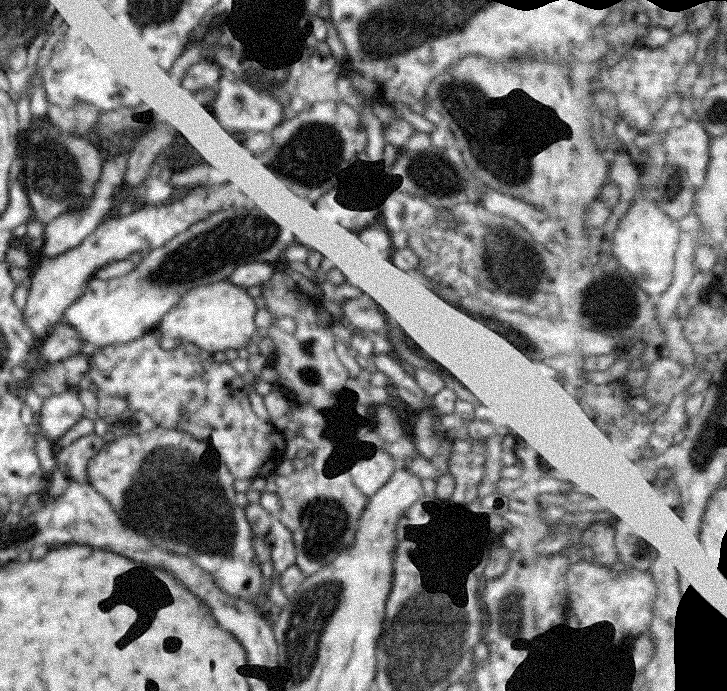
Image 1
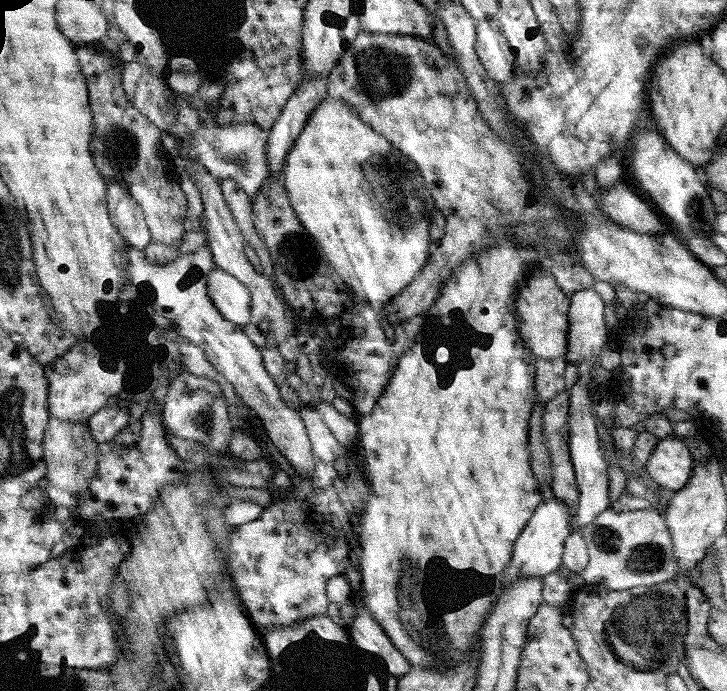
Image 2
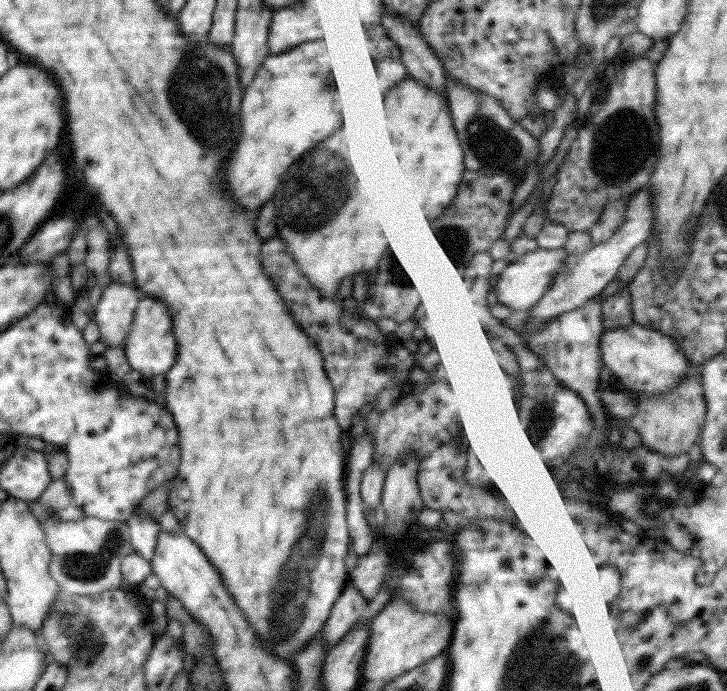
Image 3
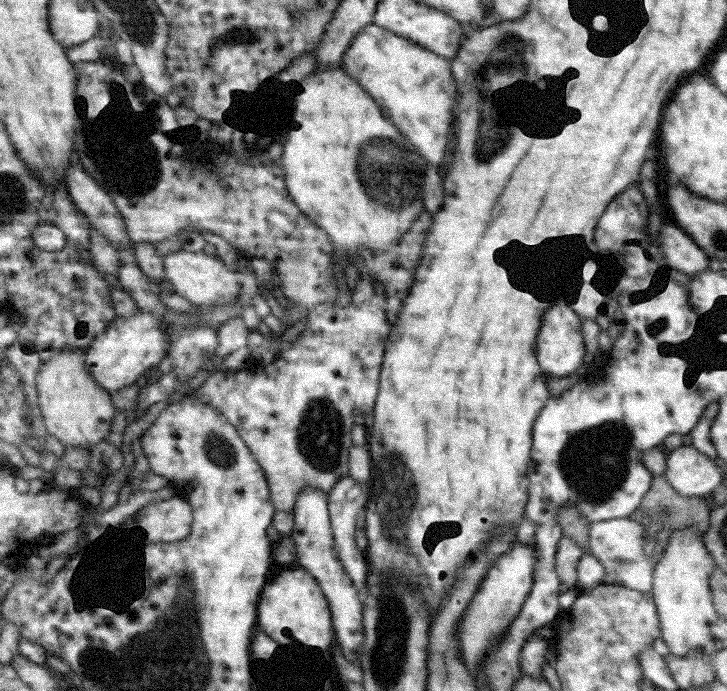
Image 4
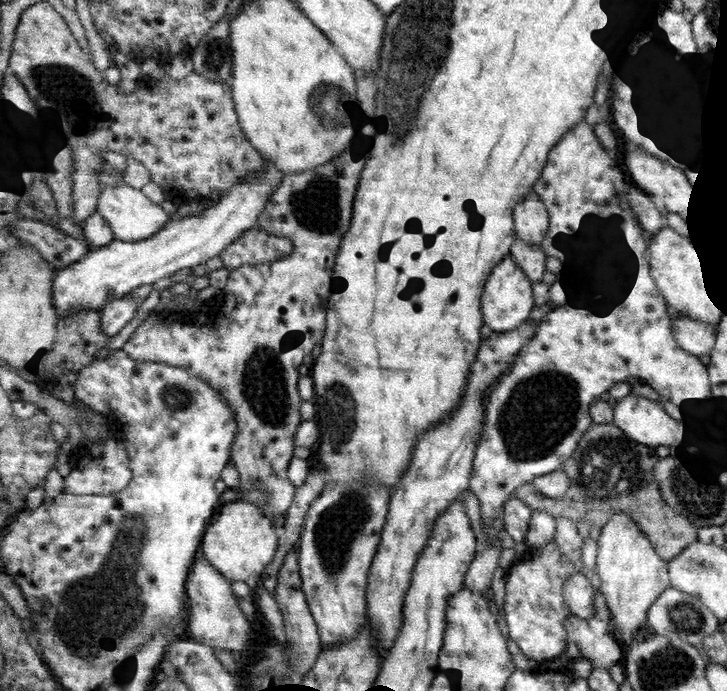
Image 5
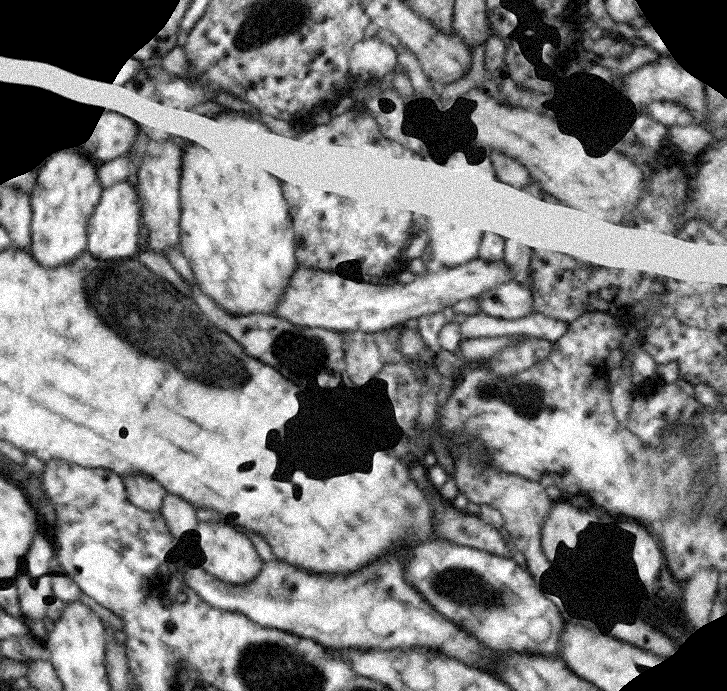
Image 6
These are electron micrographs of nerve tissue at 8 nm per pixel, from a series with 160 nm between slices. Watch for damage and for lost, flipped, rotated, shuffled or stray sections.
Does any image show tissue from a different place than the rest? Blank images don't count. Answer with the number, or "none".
1

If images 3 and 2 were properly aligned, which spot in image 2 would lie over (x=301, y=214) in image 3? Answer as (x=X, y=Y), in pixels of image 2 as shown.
(x=403, y=205)

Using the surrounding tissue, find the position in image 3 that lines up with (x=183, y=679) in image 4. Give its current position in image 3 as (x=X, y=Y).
(x=528, y=685)

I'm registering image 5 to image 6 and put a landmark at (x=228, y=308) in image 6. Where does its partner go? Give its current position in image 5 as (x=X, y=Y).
(x=341, y=117)

